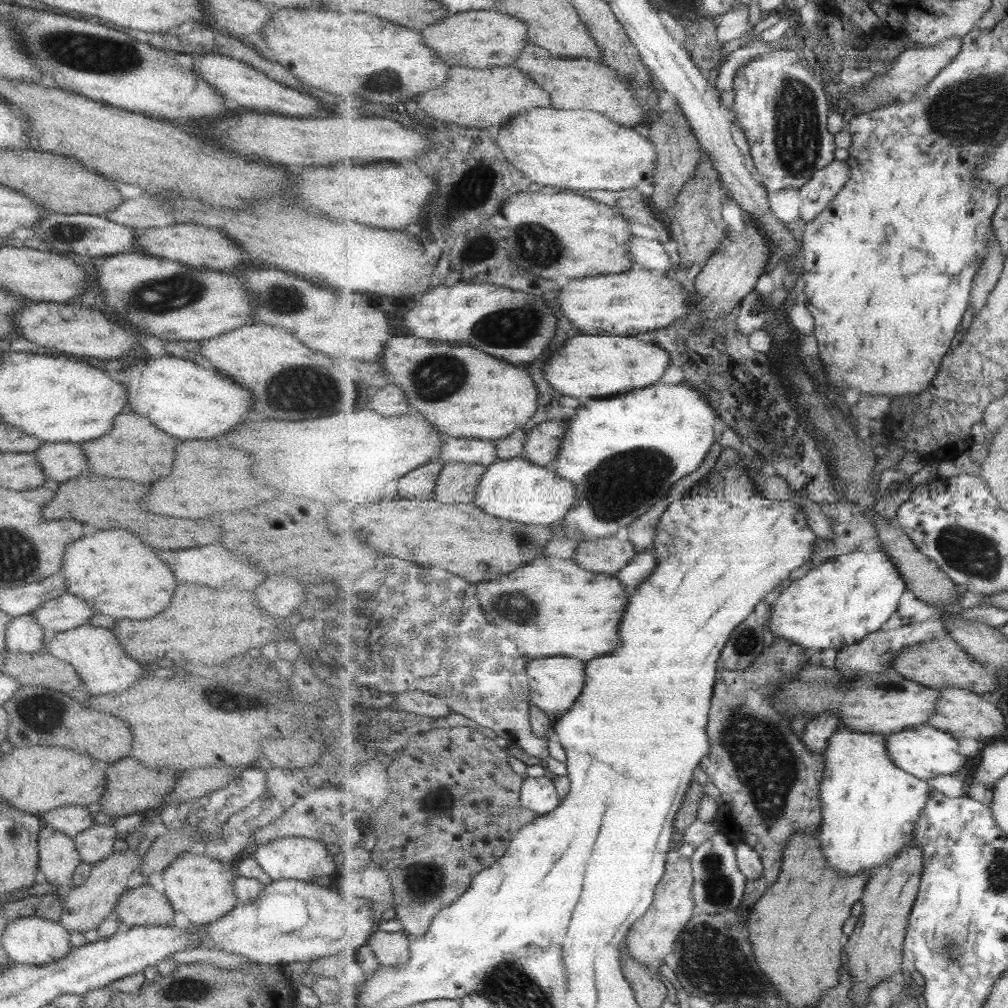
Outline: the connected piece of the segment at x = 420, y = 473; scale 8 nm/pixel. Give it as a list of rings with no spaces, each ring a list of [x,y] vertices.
[[[435,460],[424,464],[398,480],[398,492],[409,500],[428,501],[434,498],[434,490],[439,473],[444,469],[443,460]]]

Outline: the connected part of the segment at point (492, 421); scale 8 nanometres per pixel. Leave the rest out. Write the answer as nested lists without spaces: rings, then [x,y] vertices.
[[[400,335],[387,342],[380,364],[389,382],[405,391],[412,411],[417,410],[445,437],[496,441],[507,438],[537,412],[537,388],[529,374],[479,347]]]

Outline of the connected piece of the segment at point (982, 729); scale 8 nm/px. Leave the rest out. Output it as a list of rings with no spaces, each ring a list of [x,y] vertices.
[[[946,688],[940,691],[938,705],[934,708],[934,717],[927,722],[931,726],[939,727],[943,731],[954,735],[955,738],[970,738],[977,742],[989,738],[991,741],[997,739],[997,734],[1005,734],[1005,716],[1001,710],[997,710],[995,702],[983,700],[980,694],[974,691],[960,688]]]

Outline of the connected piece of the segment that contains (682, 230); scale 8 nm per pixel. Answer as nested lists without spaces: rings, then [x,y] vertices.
[[[708,154],[705,155],[705,161],[700,162],[694,177],[683,187],[668,217],[672,240],[679,246],[679,267],[689,269],[691,266],[697,266],[697,264],[706,264],[721,246],[721,242],[723,242],[725,236],[727,236],[725,233],[727,222],[723,220],[723,214],[721,214],[721,210],[723,210],[723,208],[721,208],[721,196],[732,200],[732,198],[728,196],[729,193],[730,192],[726,191],[726,187],[722,185],[722,178],[718,175],[718,170],[714,168],[714,159],[710,158]]]

